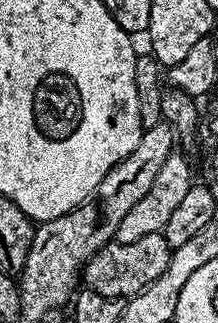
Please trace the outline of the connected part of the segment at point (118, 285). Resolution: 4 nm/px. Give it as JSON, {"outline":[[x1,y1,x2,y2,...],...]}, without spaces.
{"outline":[[164,232,143,235,143,239,135,239,135,243,123,243,114,239,85,264,83,281,88,288,99,291,99,295,128,299,155,283,155,279,167,271,167,263,171,263,172,254,173,250,170,249]]}

